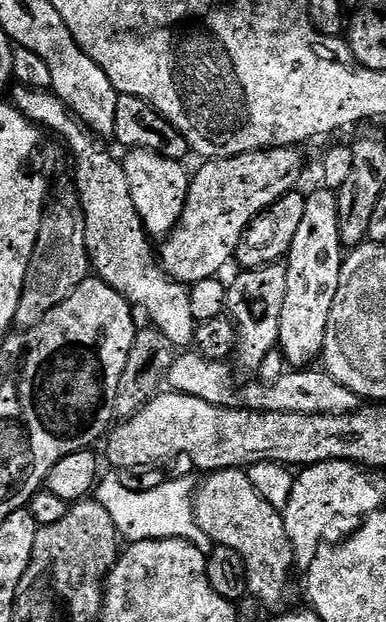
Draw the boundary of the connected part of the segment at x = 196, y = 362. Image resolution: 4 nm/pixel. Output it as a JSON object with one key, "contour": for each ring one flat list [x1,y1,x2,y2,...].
{"contour":[[180,353,173,358,172,366,168,368,168,373,166,376,166,383,169,388,173,391,178,391,182,395,189,395,190,397,198,397,202,401,210,401,210,405,218,405,219,407,240,407,241,404,249,411,281,411,283,415,286,413,306,413,307,415,345,415,351,411,359,411,362,406,362,400,359,395,353,393,350,389,346,389,346,385,342,385,338,381,334,381,334,377,330,377,328,372,323,369,317,369,317,371,312,371,316,369,288,369,285,375,280,375,276,380,273,381,272,387,267,387,264,383,248,383,244,388,241,389,240,395,236,392,236,375,227,366,227,362,218,359,207,359,205,355,199,353,193,353,193,355,184,355,188,353]]}

